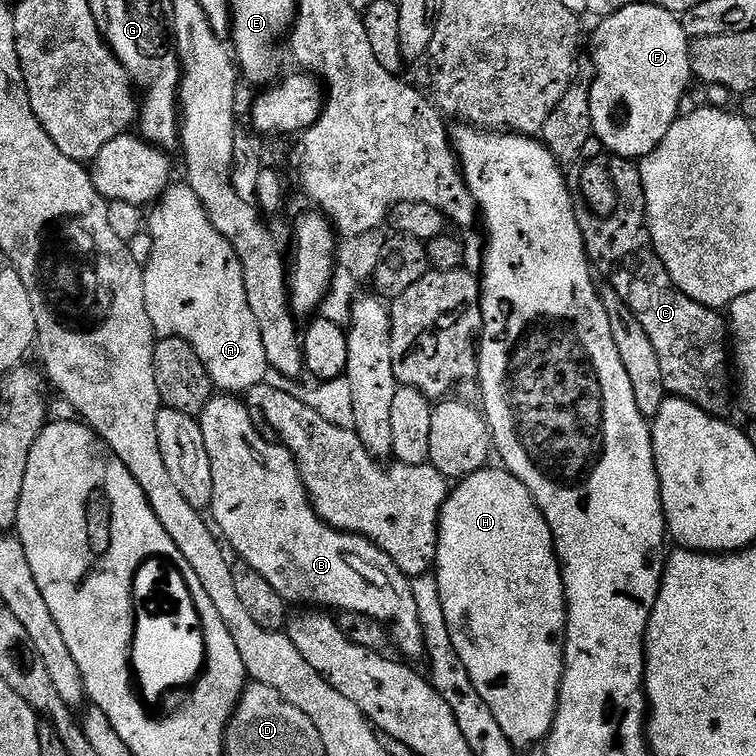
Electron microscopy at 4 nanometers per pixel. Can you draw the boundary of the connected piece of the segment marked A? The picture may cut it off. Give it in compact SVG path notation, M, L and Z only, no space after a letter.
M173 183L151 209L146 230L154 238L150 262L143 265L146 314L150 314L157 337L177 336L188 342L205 363L214 388L221 393L246 394L254 386L265 383L267 376L264 375L270 372L266 346L262 346L258 318L254 318L254 310L250 310L242 262L234 246L230 246L230 242L218 234L214 222L210 222L210 214L198 194L187 183Z

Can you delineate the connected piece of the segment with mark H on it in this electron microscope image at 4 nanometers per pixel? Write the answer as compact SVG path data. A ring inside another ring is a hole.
M485 466L479 472L470 474L459 481L449 491L448 500L440 512L440 537L436 543L436 562L434 573L438 582L438 594L441 595L442 611L449 627L450 639L454 650L462 660L462 666L470 674L474 689L482 696L486 706L494 714L495 721L502 728L506 738L517 749L523 750L531 744L547 741L552 731L552 723L556 717L556 707L560 697L560 683L564 677L564 634L568 631L568 601L564 599L564 574L560 559L556 557L556 543L552 541L552 531L542 514L542 510L534 502L530 490L518 482L503 467Z

